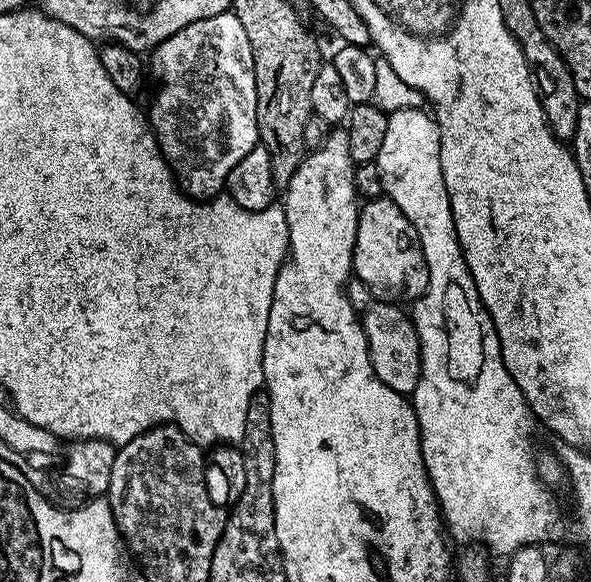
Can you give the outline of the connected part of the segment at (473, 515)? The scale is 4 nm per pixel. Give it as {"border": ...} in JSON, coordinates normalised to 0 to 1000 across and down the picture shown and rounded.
{"border":[[[636,95],[633,98],[633,110],[633,174],[648,191],[662,192],[657,198],[655,215],[651,216],[651,244],[645,251],[645,265],[638,277],[645,313],[648,314],[648,328],[653,342],[663,344],[685,368],[685,375],[692,375],[692,381],[699,381],[699,388],[706,395],[706,409],[712,409],[712,430],[719,436],[719,450],[726,457],[726,491],[723,493],[723,502],[701,517],[699,522],[699,529],[702,529],[699,548],[702,552],[702,565],[706,567],[706,581],[709,582],[709,600],[712,601],[712,643],[699,675],[699,692],[702,696],[702,710],[706,711],[706,725],[709,727],[709,758],[716,775],[716,792],[723,802],[723,818],[728,821],[729,835],[736,842],[736,856],[743,863],[743,876],[755,912],[768,926],[772,921],[777,928],[790,928],[783,931],[809,931],[819,943],[829,945],[832,950],[838,947],[841,954],[851,955],[849,959],[858,959],[878,942],[912,938],[926,931],[926,900],[932,900],[934,885],[942,878],[941,868],[932,868],[932,852],[924,845],[927,840],[922,837],[920,826],[909,809],[909,784],[898,778],[898,747],[904,746],[905,735],[909,737],[909,723],[898,701],[892,696],[892,687],[882,677],[875,656],[868,656],[868,649],[854,629],[844,582],[831,552],[831,541],[824,536],[824,529],[807,505],[807,491],[800,485],[800,471],[794,471],[794,457],[787,450],[783,431],[777,421],[773,395],[766,388],[766,368],[760,354],[760,333],[753,326],[753,306],[746,302],[743,211],[738,210],[734,198],[728,191],[714,192],[712,187],[706,186],[711,180],[717,180],[716,158],[701,155],[695,148],[680,141],[679,134],[667,125],[665,113],[658,112],[655,100]]]}

